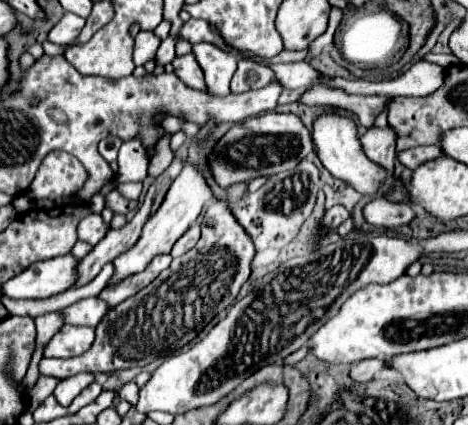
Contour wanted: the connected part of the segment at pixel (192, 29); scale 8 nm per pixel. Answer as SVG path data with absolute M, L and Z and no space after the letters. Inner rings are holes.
M191 18L189 22L185 22L185 26L181 28L181 36L187 38L189 42L193 42L193 44L197 44L197 42L211 42L211 44L217 44L219 48L223 48L223 50L231 50L231 48L225 46L225 42L217 34L213 34L209 30L209 24L203 22L201 18Z

